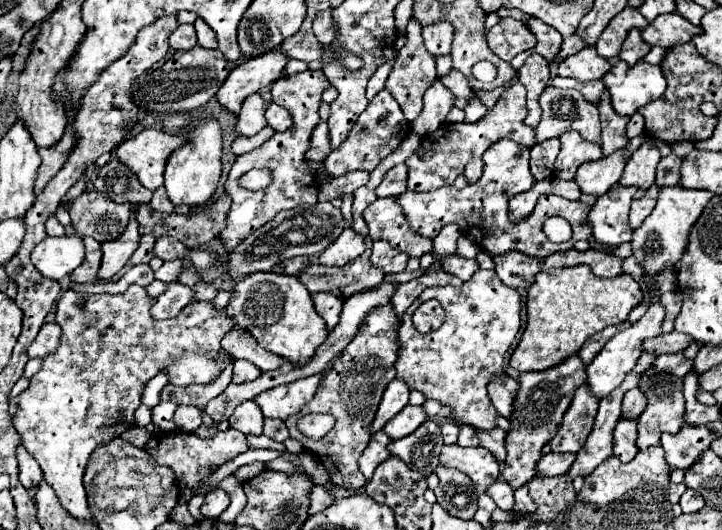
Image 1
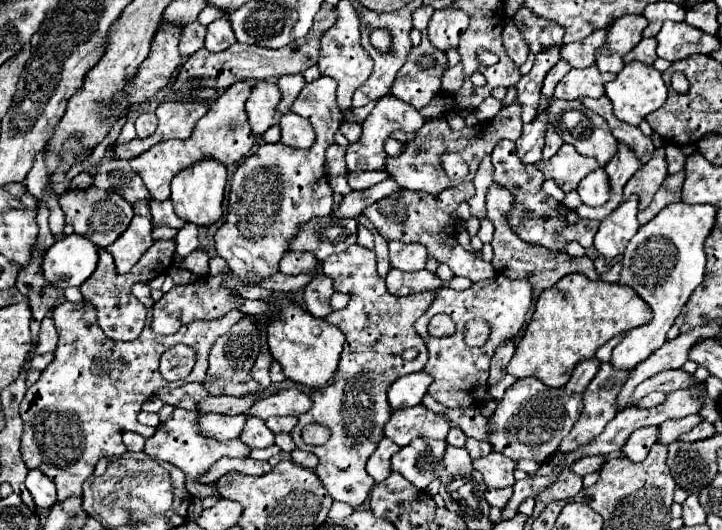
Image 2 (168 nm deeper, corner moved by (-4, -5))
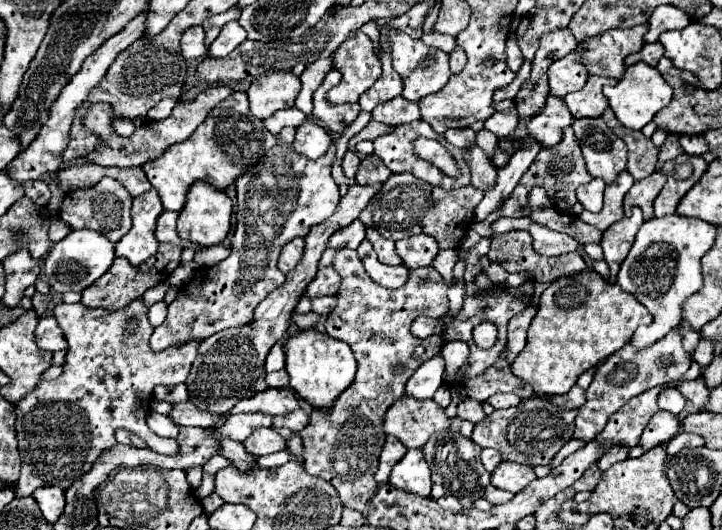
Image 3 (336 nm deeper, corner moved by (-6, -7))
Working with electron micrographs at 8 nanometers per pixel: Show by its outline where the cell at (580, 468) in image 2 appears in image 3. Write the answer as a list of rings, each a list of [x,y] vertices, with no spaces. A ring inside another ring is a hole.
[[[612,446],[606,454],[604,454],[604,458],[600,458],[598,460],[598,470],[606,470],[606,468],[610,468],[612,464],[616,464],[616,462],[620,462],[620,460],[624,460],[628,456],[628,446]]]

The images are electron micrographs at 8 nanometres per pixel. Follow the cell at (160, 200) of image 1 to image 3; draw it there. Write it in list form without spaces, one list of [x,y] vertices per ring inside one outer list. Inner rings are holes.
[[[164,210],[158,216],[158,222],[156,222],[156,238],[158,238],[158,242],[174,242],[174,244],[180,244],[182,248],[192,248],[194,252],[200,252],[202,246],[184,242],[178,236],[178,232],[176,232],[176,218],[178,218],[178,212],[168,212],[168,210]]]

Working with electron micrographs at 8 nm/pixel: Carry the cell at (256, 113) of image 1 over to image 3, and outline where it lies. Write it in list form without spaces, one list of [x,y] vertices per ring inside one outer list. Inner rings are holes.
[[[272,72],[256,78],[248,88],[250,112],[266,120],[282,108],[294,106],[296,94],[300,92],[300,80],[292,72]]]

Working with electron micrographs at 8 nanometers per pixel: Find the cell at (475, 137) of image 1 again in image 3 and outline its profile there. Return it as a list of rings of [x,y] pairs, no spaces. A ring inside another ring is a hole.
[[[422,120],[396,126],[396,130],[394,130],[392,134],[378,136],[378,138],[374,140],[374,154],[376,154],[376,156],[384,162],[384,166],[388,166],[394,174],[408,172],[408,174],[412,174],[412,176],[416,176],[416,178],[420,178],[420,180],[424,180],[424,182],[428,182],[428,184],[432,184],[432,186],[444,188],[444,190],[458,190],[458,188],[464,188],[464,186],[470,184],[470,166],[468,166],[468,162],[464,160],[464,148],[456,148],[456,146],[448,144],[448,140],[444,138],[444,134],[436,134],[436,132],[432,130],[432,126],[430,126],[428,122],[422,122]],[[416,138],[432,138],[432,140],[440,142],[444,148],[448,148],[450,154],[456,158],[462,176],[460,176],[458,180],[454,180],[454,178],[444,178],[444,174],[442,174],[436,166],[432,166],[432,164],[426,162],[426,160],[420,160],[420,158],[414,154],[414,140],[416,140]]]

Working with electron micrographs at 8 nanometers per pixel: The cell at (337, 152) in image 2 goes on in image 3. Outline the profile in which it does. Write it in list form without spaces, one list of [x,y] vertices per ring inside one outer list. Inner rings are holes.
[[[348,150],[348,152],[344,154],[344,158],[342,158],[342,170],[344,170],[344,176],[346,176],[346,178],[354,178],[354,174],[356,174],[356,170],[358,170],[358,164],[360,164],[358,154],[352,152],[352,150]]]

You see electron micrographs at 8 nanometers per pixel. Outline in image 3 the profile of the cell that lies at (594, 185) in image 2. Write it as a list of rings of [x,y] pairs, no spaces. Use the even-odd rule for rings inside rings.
[[[594,178],[592,182],[580,186],[576,190],[576,196],[578,196],[578,202],[590,210],[590,212],[598,212],[602,210],[602,194],[604,194],[604,180],[602,178]]]

